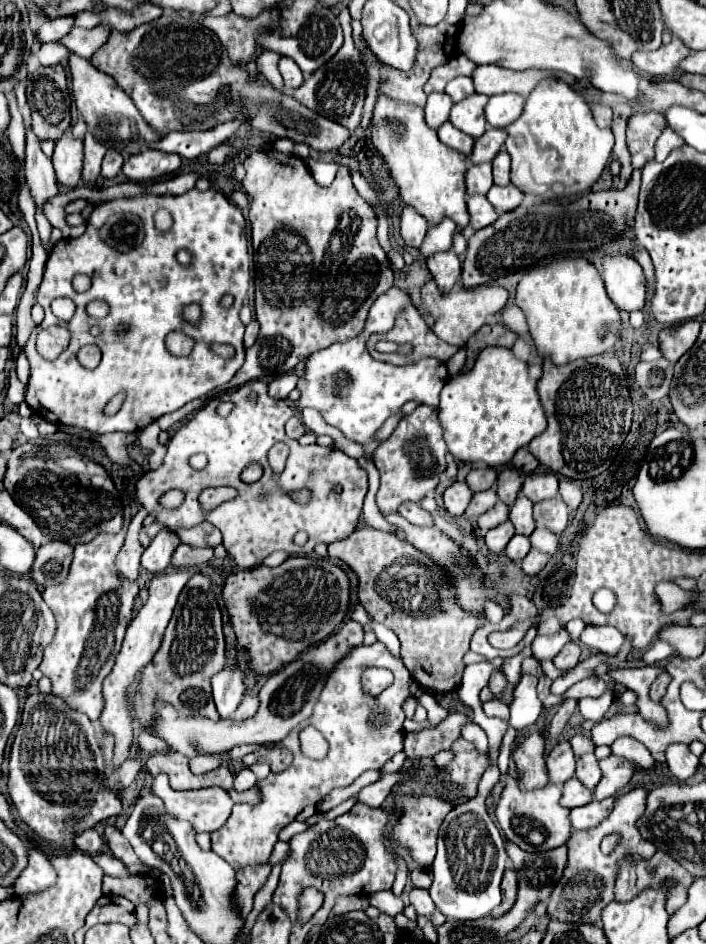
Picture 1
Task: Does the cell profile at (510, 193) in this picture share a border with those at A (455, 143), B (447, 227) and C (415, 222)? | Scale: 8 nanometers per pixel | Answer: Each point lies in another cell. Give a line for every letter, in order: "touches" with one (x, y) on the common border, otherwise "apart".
A: apart
B: apart
C: apart

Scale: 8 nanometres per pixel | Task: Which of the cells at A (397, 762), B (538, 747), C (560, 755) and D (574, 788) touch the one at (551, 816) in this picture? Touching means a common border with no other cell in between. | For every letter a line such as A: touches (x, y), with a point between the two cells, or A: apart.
A: apart
B: touches (528, 789)
C: touches (556, 782)
D: touches (560, 799)

